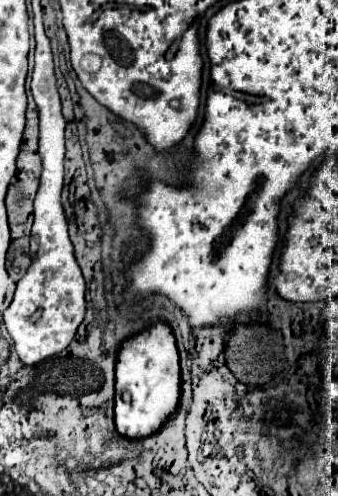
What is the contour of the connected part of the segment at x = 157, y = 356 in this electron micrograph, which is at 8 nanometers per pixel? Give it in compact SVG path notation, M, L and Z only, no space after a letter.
M152 323L138 335L128 337L116 355L116 425L130 439L148 437L160 429L178 407L180 359L174 333L166 323Z

